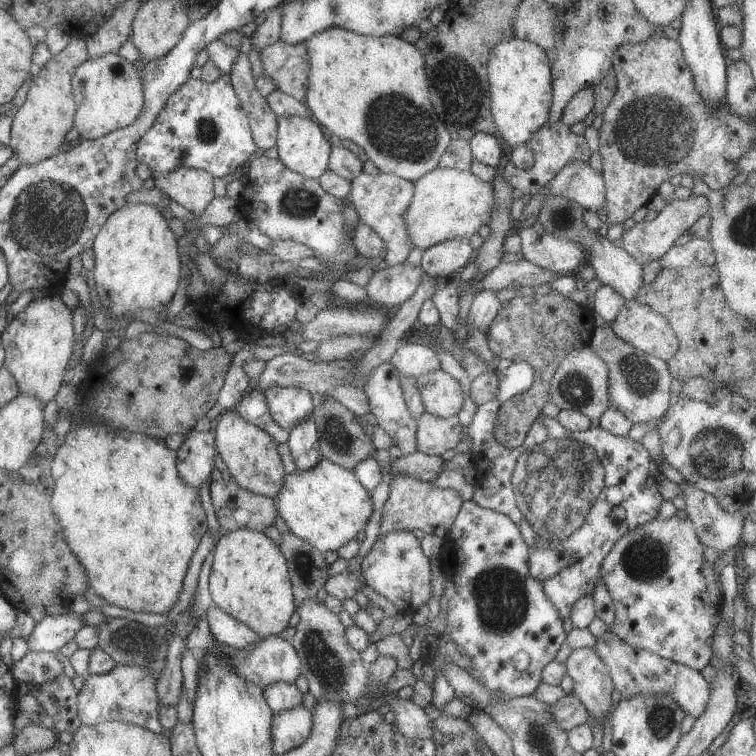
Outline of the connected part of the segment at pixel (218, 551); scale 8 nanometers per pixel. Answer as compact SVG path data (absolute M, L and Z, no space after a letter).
M239 528L235 531L228 531L216 542L213 567L209 577L209 591L213 604L222 608L226 614L230 614L236 620L248 624L258 636L267 637L280 634L289 626L291 616L297 612L294 590L285 556L280 547L263 531Z

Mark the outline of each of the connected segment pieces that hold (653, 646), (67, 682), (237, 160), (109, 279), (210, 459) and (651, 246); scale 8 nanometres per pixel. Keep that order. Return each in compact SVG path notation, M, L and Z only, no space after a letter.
M677 515L669 519L654 518L624 534L606 555L600 569L615 606L615 620L609 625L610 631L630 646L649 650L698 672L711 664L712 636L721 621L724 599L720 573L704 558L704 547L692 520L682 520Z
M64 672L56 678L38 685L37 701L41 711L52 716L54 730L74 734L80 728L78 697L79 691L74 687L72 679Z
M221 73L218 80L204 82L188 79L170 95L150 130L136 144L136 158L152 170L151 183L180 166L208 171L223 178L243 168L256 152L248 116L242 108L229 74Z
M126 203L116 210L106 220L93 244L94 282L101 308L106 308L114 318L125 317L126 322L139 309L153 309L164 314L162 308L172 302L182 279L177 240L156 205Z
M189 431L184 441L176 450L176 468L180 478L200 490L203 484L214 482L212 472L216 468L215 456L218 455L214 431Z
M690 196L686 199L675 198L668 201L664 210L658 213L658 216L651 222L645 220L636 223L636 226L628 232L624 232L622 236L622 244L624 250L633 256L641 265L648 264L652 260L658 260L668 252L672 246L676 245L676 241L682 234L686 234L692 224L699 218L704 216L710 208L710 202L706 196Z

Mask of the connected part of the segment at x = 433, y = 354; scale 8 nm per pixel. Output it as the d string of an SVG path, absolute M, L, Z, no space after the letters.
M418 342L398 347L391 358L391 363L400 374L414 377L428 374L431 370L441 369L436 350Z

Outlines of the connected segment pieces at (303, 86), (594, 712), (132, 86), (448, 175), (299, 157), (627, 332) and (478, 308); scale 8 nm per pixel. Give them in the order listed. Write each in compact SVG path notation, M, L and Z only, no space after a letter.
M278 41L259 52L264 75L270 76L278 91L305 103L308 92L310 58L306 42L286 44Z
M590 647L574 649L566 660L566 672L574 679L573 694L600 724L614 711L612 692L615 686L610 670Z
M118 53L91 57L79 63L72 75L72 92L76 102L74 128L86 140L97 139L112 131L130 126L144 106L144 86L133 62Z
M440 168L424 174L414 183L414 198L404 212L404 224L415 250L426 250L439 242L470 238L488 224L494 208L493 183L484 182L472 171Z
M306 116L278 117L277 150L279 159L294 172L312 179L319 179L329 169L332 144L327 131L314 119Z
M636 300L626 301L616 320L610 324L624 342L666 362L676 356L680 347L670 322L650 306Z
M482 290L476 293L467 316L467 326L476 330L487 331L492 321L498 316L503 302L497 297L496 291Z

